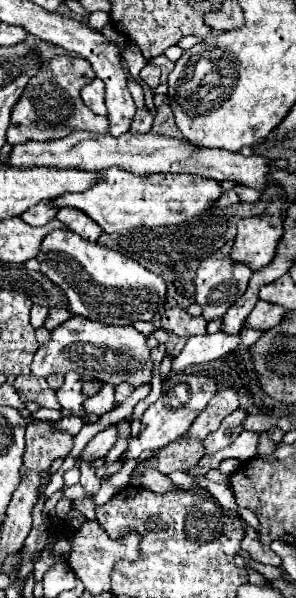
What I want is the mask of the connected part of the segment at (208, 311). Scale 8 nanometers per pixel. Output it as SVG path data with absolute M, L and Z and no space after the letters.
M224 246L222 250L218 250L216 254L212 254L210 258L202 260L198 270L196 270L196 280L194 280L194 286L196 286L196 304L202 306L202 316L210 322L210 320L216 320L216 318L222 318L226 314L226 310L246 292L248 288L248 280L252 276L252 270L244 264L232 264L230 256L230 246Z

